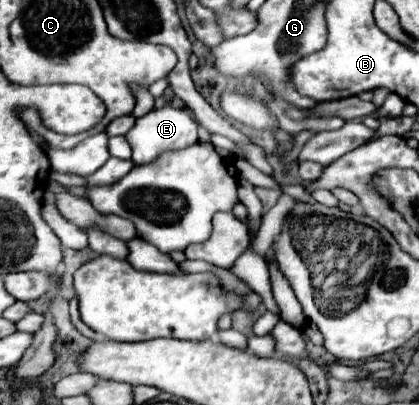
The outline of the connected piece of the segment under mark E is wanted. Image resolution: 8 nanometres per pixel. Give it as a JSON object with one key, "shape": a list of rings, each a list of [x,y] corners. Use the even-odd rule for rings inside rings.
{"shape":[[[164,106],[164,108],[156,108],[152,112],[148,112],[146,116],[138,118],[134,128],[126,134],[126,140],[132,146],[132,162],[146,164],[146,162],[154,160],[154,156],[158,156],[158,152],[186,148],[186,146],[198,142],[198,124],[190,116],[190,112],[178,110],[172,106]]]}

